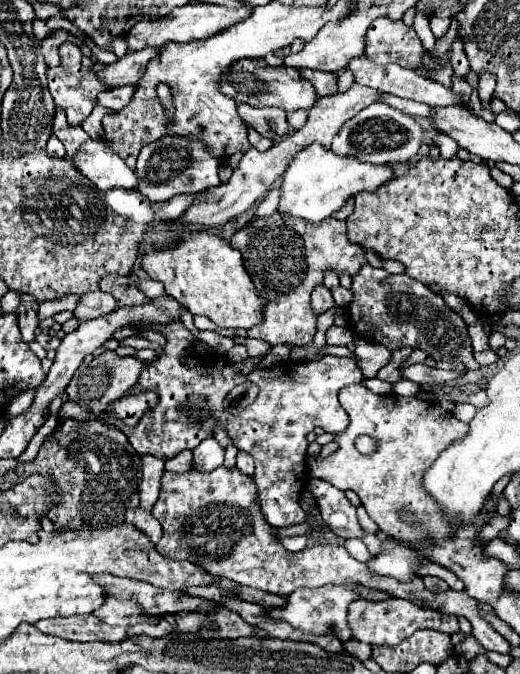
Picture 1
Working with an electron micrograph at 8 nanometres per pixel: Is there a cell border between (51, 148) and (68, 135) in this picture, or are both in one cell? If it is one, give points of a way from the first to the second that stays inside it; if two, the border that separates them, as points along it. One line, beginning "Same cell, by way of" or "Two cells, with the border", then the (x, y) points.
Two cells, with the border (53, 133), (64, 145), (67, 152), (66, 157)

